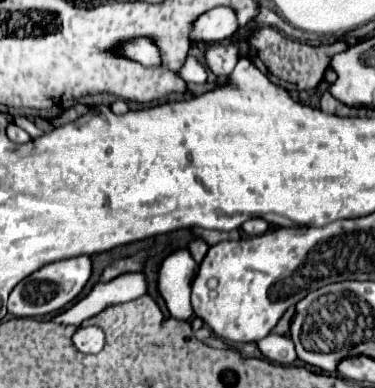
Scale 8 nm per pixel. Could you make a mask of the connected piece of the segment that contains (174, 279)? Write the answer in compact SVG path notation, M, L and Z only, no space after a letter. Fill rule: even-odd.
M188 249L172 251L158 269L158 291L176 319L190 319L194 313L190 297L196 269L198 263Z

